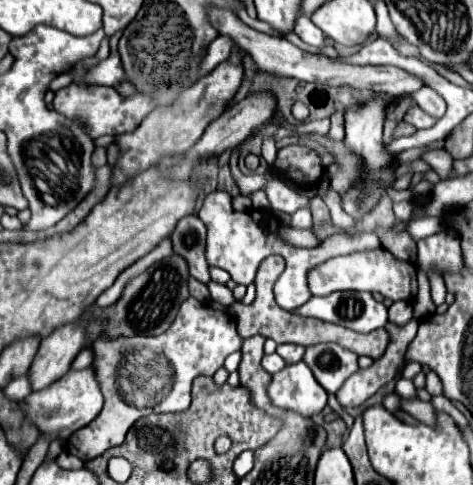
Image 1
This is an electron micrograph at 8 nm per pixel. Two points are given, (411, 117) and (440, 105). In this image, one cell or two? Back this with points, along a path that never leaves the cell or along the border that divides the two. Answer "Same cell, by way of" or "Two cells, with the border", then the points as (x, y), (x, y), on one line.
Two cells, with the border (413, 103), (419, 106), (419, 108), (422, 108), (425, 112), (427, 112), (427, 114), (430, 114), (432, 117)

